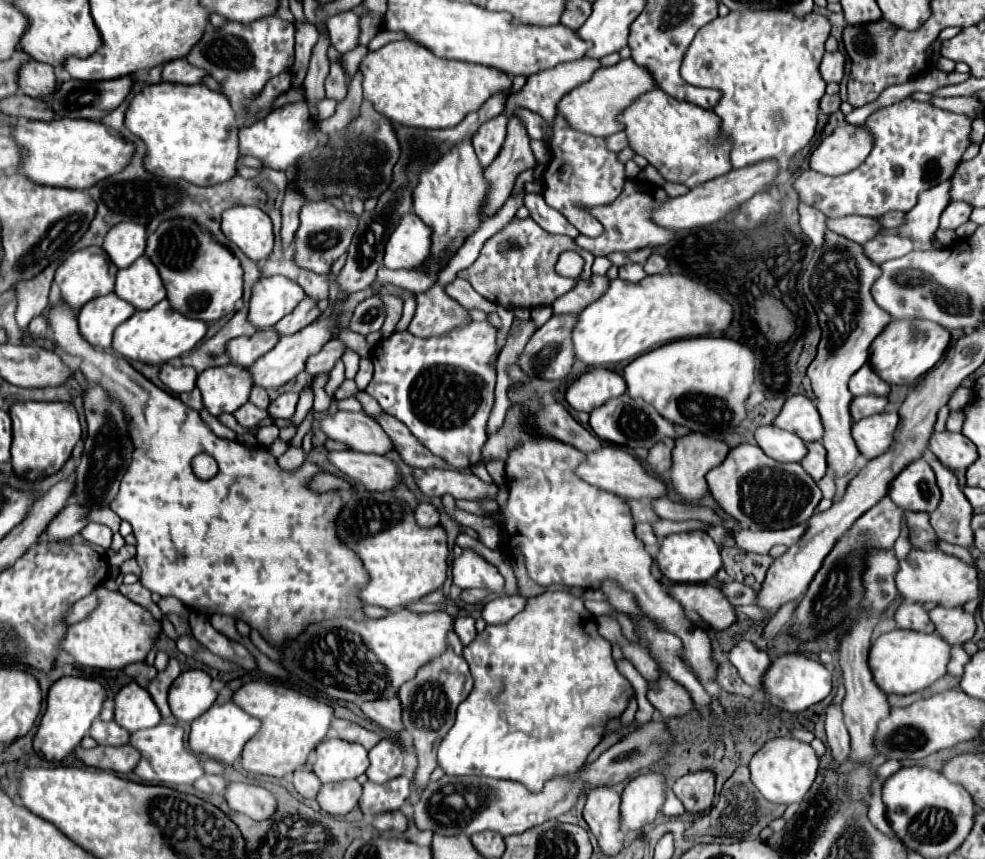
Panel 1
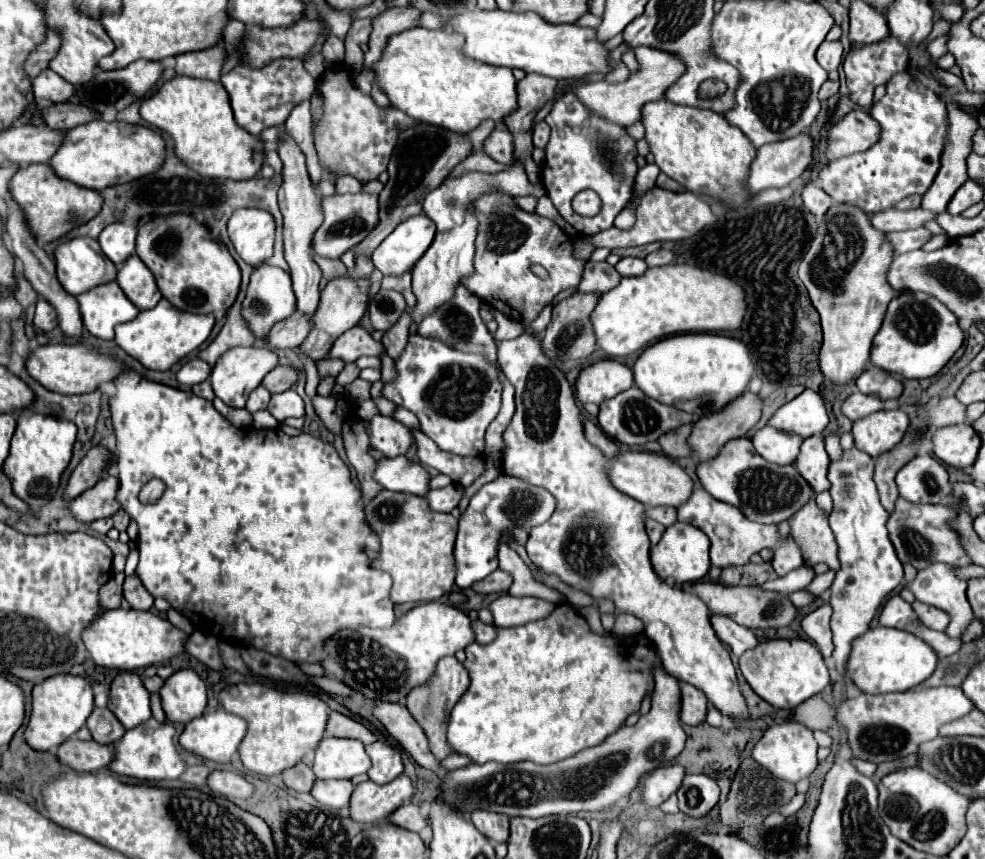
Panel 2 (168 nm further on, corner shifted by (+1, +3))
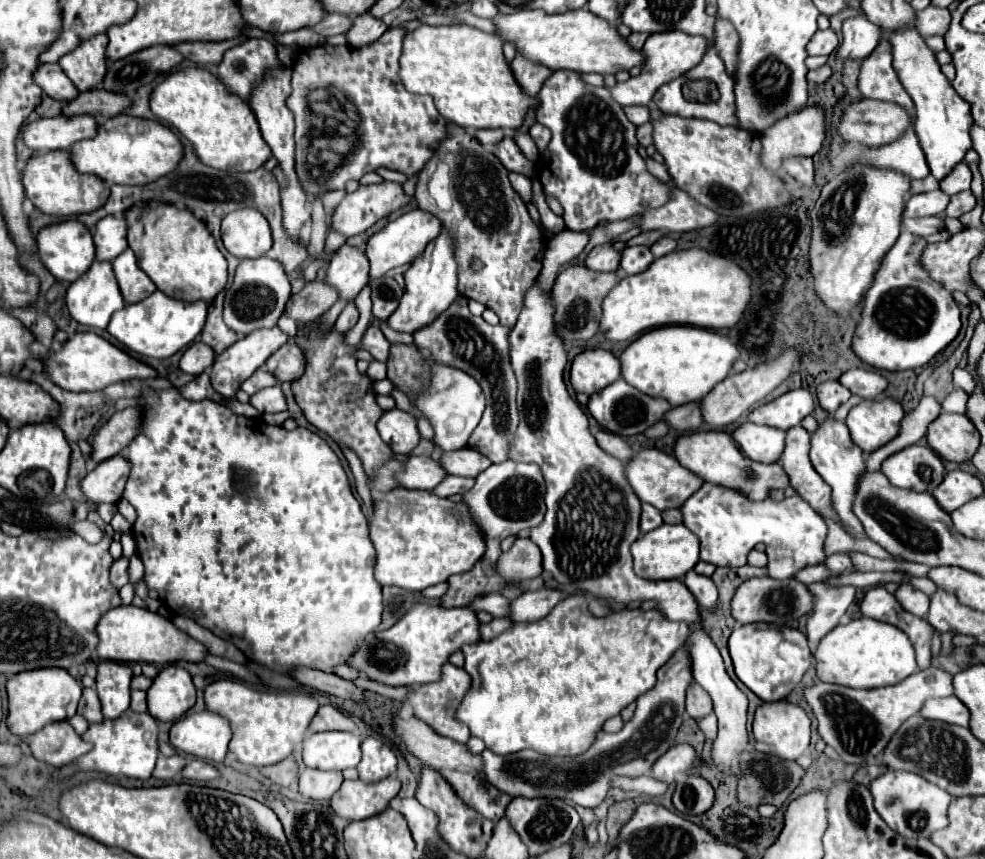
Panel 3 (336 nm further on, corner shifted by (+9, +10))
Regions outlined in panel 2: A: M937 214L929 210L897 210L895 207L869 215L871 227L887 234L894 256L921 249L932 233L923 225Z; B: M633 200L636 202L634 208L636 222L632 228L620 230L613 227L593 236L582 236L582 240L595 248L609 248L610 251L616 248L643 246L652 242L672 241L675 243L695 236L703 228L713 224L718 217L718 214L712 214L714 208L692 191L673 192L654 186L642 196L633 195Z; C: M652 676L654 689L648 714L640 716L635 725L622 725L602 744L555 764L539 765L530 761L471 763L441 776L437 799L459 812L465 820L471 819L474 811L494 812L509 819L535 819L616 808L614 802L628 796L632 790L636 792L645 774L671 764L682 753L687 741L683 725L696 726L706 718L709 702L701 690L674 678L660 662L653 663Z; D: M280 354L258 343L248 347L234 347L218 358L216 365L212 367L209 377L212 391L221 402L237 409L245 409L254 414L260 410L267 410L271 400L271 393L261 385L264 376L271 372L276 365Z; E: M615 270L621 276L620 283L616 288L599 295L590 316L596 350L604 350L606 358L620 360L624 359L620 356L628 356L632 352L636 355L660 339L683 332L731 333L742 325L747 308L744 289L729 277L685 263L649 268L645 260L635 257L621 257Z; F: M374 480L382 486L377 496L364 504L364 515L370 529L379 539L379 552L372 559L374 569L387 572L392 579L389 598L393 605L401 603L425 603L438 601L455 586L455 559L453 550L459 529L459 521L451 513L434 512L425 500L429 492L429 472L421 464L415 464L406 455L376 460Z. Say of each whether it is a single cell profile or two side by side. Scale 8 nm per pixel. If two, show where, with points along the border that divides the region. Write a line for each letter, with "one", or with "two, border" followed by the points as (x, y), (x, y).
A: two, border (922, 227), (895, 230), (887, 235)
B: one
C: two, border (679, 681), (678, 716), (682, 725)
D: two, border (260, 385), (249, 394), (245, 401), (245, 408)
E: two, border (648, 266), (639, 275), (621, 277)
F: two, border (382, 489), (414, 493), (424, 497)

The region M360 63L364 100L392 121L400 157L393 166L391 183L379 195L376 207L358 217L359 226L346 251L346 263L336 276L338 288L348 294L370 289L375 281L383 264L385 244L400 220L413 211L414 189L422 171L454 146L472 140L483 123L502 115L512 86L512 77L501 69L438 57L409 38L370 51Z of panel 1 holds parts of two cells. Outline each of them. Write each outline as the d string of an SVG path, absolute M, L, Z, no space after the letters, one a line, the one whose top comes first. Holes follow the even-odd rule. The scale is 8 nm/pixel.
M409 38L370 51L360 63L364 100L371 102L378 114L406 127L432 130L456 127L466 115L479 111L493 95L510 94L512 86L512 77L501 69L438 57L428 47Z
M498 93L490 97L480 108L470 115L466 115L465 119L456 127L446 129L422 129L414 127L406 127L392 122L395 135L400 148L400 157L393 166L392 180L383 193L379 195L379 201L372 211L365 210L358 217L359 226L346 251L347 258L341 269L339 276L336 276L336 283L340 290L348 292L348 294L356 293L370 289L370 286L377 277L377 271L383 264L383 256L385 244L393 231L399 225L400 220L412 212L414 189L418 187L420 175L427 167L434 165L435 161L452 151L454 146L460 145L463 141L472 140L477 134L479 127L483 123L493 119L496 115L502 115L505 107L506 94Z

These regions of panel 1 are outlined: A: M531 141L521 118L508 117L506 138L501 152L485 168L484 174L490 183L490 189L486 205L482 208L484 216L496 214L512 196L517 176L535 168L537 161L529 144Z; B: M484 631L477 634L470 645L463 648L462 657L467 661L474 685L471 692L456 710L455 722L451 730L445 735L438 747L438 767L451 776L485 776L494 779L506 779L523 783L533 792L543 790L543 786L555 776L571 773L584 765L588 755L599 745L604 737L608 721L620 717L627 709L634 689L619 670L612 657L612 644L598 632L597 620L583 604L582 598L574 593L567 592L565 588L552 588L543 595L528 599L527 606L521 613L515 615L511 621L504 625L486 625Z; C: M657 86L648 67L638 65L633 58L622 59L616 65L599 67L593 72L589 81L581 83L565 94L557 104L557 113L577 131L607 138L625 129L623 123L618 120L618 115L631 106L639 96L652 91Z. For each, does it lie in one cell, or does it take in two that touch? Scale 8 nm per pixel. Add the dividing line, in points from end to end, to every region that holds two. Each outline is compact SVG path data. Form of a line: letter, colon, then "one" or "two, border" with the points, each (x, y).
A: one
B: one
C: one

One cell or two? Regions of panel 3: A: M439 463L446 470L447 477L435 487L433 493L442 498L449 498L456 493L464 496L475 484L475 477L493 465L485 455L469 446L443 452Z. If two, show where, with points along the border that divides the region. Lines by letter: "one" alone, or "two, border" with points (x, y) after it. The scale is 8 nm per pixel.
A: two, border (447, 474), (461, 475), (474, 478)

